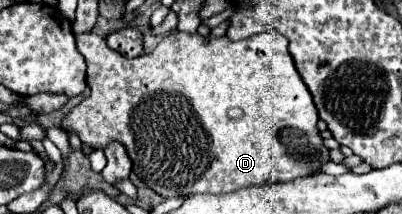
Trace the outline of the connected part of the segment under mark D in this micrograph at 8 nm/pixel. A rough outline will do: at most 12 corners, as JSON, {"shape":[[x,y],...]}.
{"shape":[[278,31],[76,35],[62,129],[128,149],[162,197],[318,173]]}

